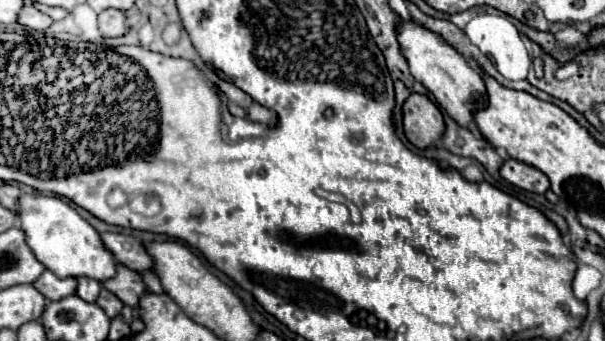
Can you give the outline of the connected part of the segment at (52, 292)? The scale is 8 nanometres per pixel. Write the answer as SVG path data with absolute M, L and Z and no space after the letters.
M45 271L35 283L33 287L43 293L49 301L61 301L63 297L69 297L69 295L75 295L75 289L77 289L77 281L73 277L69 279L59 279L55 277L51 271Z

